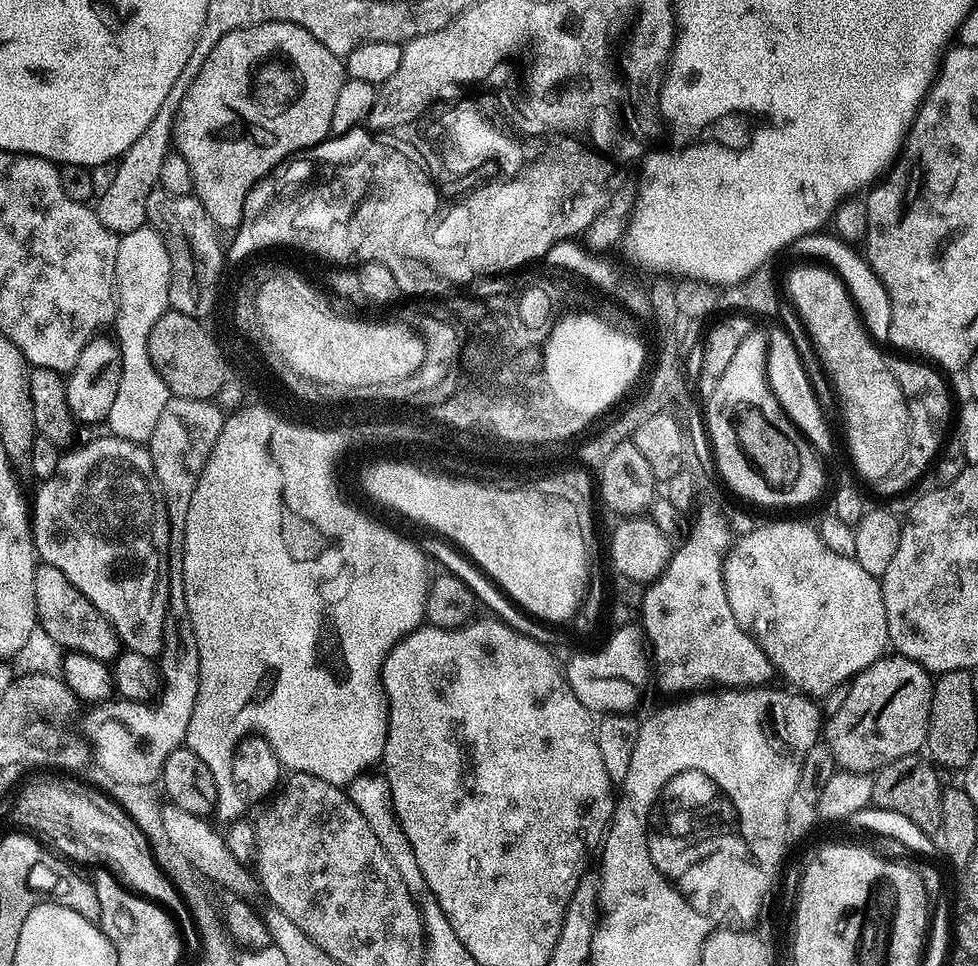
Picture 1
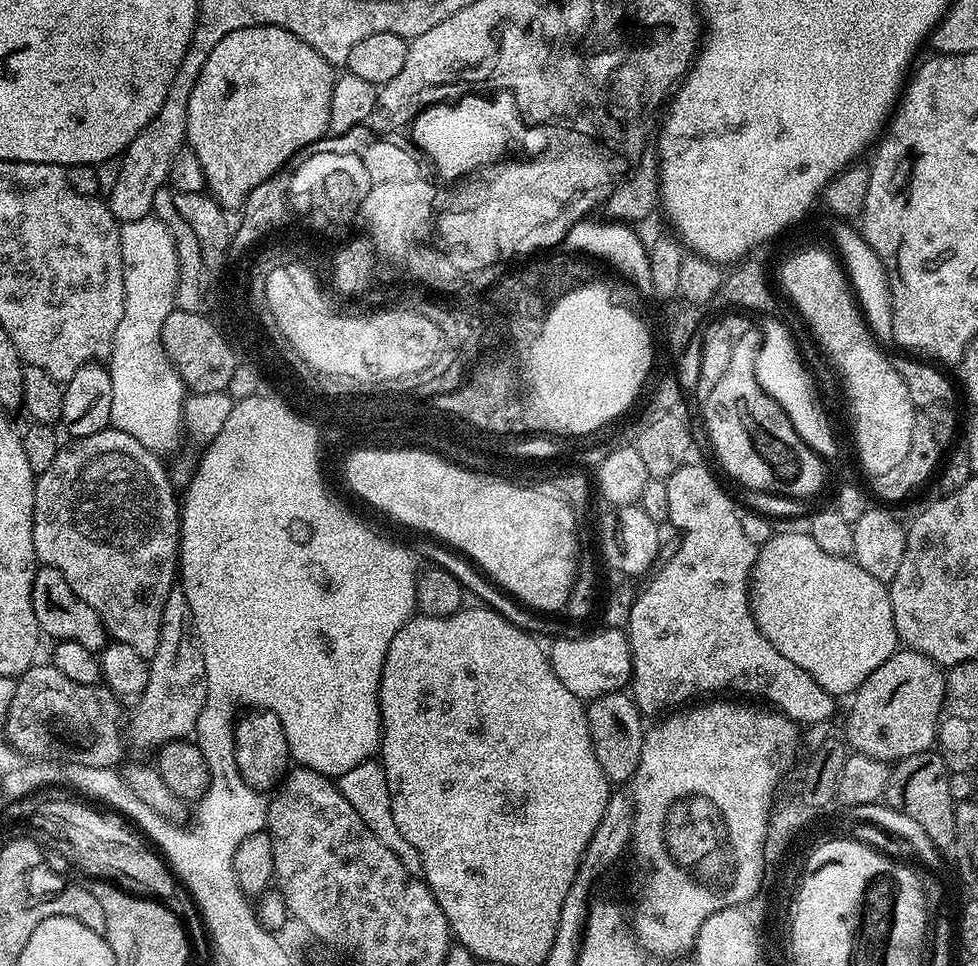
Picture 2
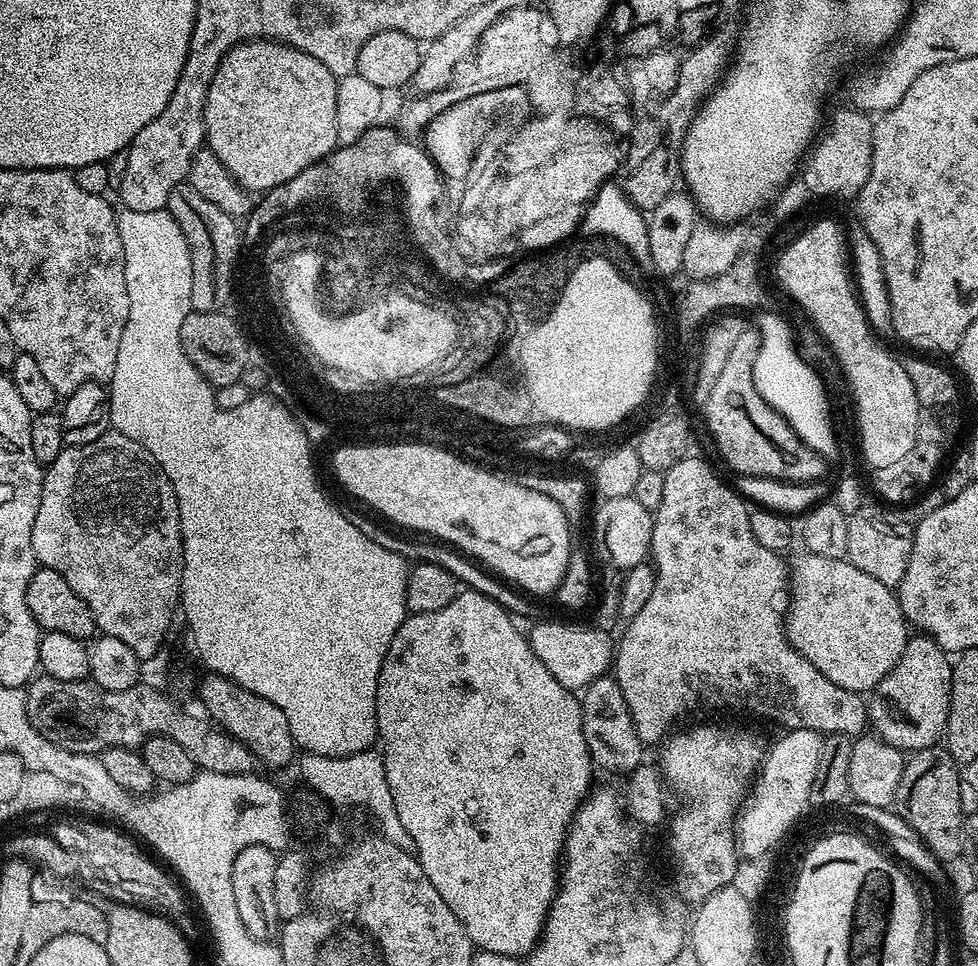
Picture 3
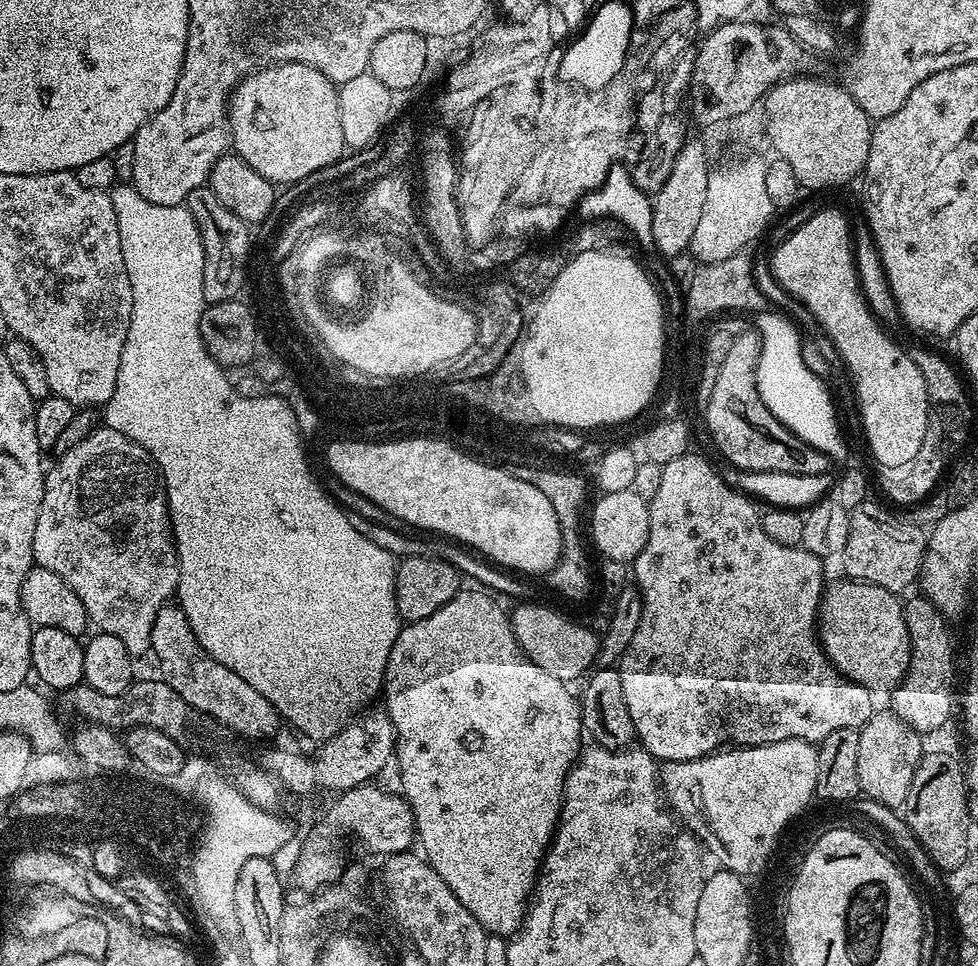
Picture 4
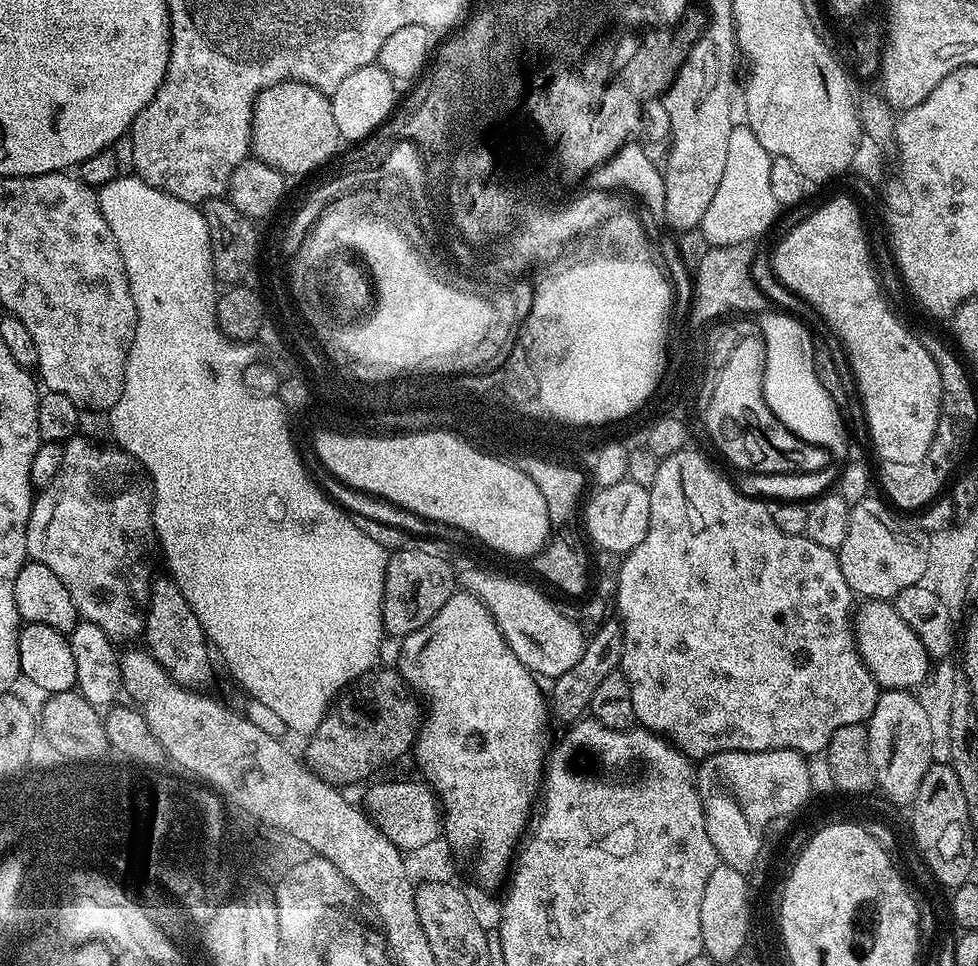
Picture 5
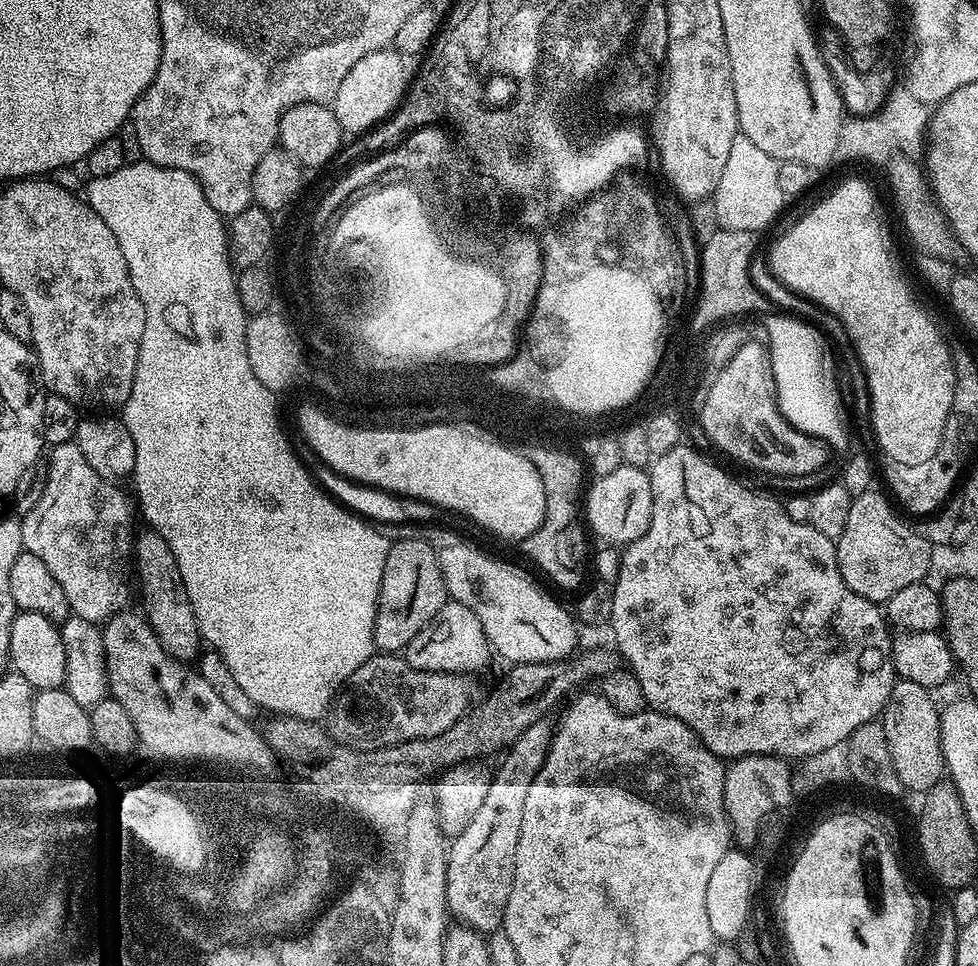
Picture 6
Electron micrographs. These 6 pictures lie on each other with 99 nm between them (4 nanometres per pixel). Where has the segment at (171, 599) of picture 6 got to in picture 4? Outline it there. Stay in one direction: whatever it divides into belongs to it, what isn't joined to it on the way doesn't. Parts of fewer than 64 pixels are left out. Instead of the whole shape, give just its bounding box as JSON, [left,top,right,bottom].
[150,606,282,740]

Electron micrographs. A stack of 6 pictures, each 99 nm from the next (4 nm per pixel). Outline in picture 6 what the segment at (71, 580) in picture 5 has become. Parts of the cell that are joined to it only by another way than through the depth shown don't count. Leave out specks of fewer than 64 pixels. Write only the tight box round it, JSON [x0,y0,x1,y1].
[20,442,134,624]

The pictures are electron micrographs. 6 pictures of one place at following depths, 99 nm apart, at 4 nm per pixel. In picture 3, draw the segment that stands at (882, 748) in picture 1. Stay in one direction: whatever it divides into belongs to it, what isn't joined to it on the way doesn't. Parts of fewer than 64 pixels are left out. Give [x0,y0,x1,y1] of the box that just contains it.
[868,634,952,754]

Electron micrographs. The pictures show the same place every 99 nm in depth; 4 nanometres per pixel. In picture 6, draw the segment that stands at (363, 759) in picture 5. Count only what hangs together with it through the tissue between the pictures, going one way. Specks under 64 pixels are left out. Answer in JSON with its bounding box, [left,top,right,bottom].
[326,653,474,751]

